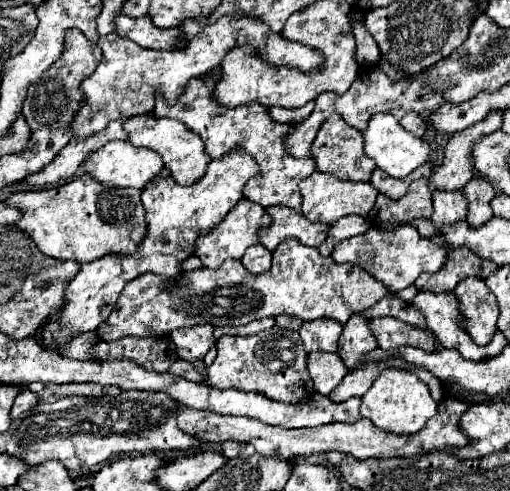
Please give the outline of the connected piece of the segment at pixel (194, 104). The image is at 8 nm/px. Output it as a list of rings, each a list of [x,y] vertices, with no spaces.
[[[218,72],[210,74],[210,80],[190,80],[190,84],[186,84],[186,92],[178,98],[178,104],[172,106],[166,104],[166,100],[156,100],[154,116],[176,118],[186,128],[200,134],[202,140],[206,142],[206,152],[212,160],[224,156],[234,148],[248,152],[258,162],[260,176],[252,178],[246,184],[244,196],[262,206],[282,204],[298,210],[302,204],[298,184],[316,170],[316,162],[310,158],[294,158],[284,150],[284,136],[288,134],[290,126],[274,122],[272,116],[268,114],[268,108],[262,108],[262,104],[246,104],[242,108],[220,108],[220,104],[214,104],[216,84]]]

